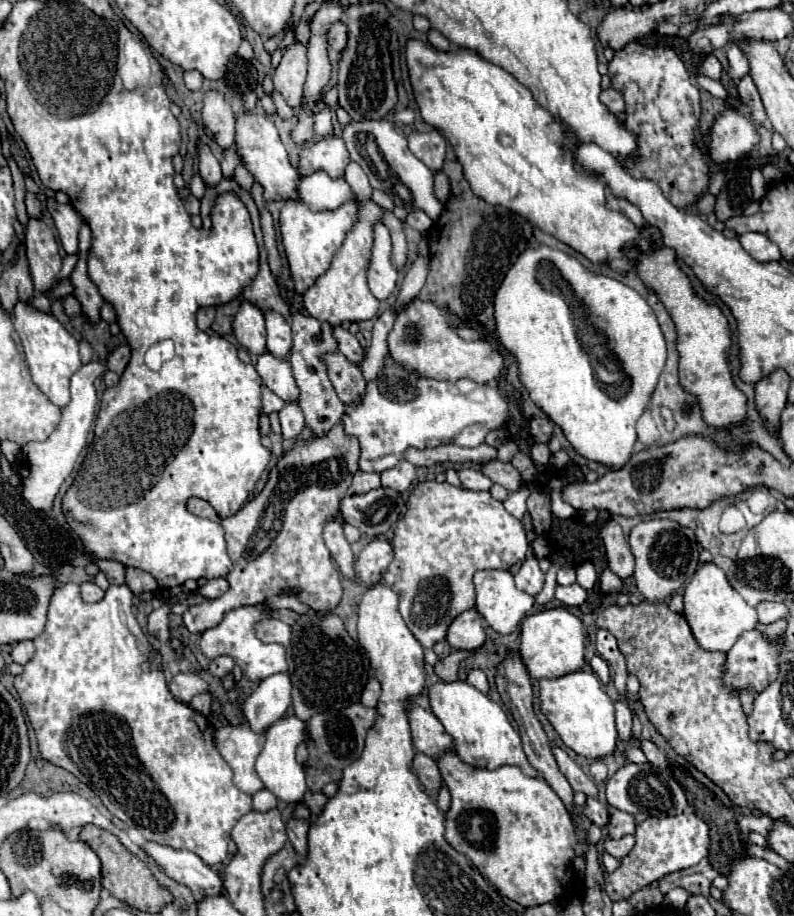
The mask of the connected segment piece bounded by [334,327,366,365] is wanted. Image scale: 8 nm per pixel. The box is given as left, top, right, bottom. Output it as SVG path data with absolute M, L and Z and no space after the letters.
M336 327L336 329L334 329L334 337L336 337L336 341L338 341L338 351L340 351L348 361L360 365L360 363L366 359L364 347L360 347L358 339L356 339L350 331L346 331L346 329L342 329L342 327Z

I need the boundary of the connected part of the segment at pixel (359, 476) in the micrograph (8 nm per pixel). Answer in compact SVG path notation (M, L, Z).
M358 471L354 475L354 481L350 485L350 493L368 493L372 489L380 487L380 473L366 473Z

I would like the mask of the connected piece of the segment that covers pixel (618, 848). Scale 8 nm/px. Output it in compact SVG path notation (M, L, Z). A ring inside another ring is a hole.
M626 835L626 837L620 837L620 839L606 839L604 841L604 849L606 853L610 853L612 857L616 859L622 859L624 855L628 855L634 847L634 837L632 835Z

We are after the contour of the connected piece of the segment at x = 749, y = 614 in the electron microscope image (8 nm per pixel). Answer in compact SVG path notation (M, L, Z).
M700 563L696 573L692 575L690 583L684 589L684 617L694 629L694 637L704 649L710 651L724 651L728 653L734 641L746 629L754 629L758 623L756 609L750 607L726 581L724 571L714 563Z

